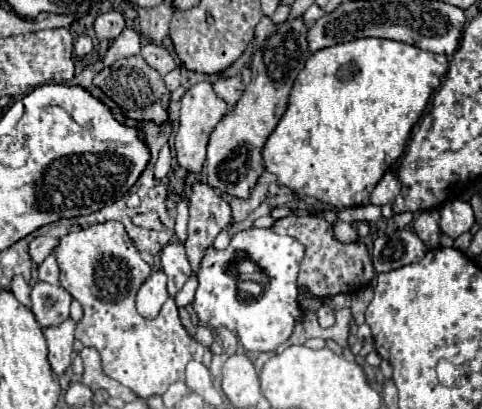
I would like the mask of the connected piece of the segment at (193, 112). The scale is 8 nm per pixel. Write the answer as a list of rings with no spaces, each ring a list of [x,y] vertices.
[[[208,81],[196,83],[184,93],[182,107],[180,107],[180,127],[178,127],[178,133],[176,133],[176,139],[174,139],[176,159],[178,159],[180,167],[184,167],[186,171],[194,171],[194,173],[198,173],[202,169],[204,159],[206,159],[208,137],[210,137],[212,129],[216,127],[216,123],[226,113],[228,113],[228,103],[214,93],[212,83],[208,83]]]

